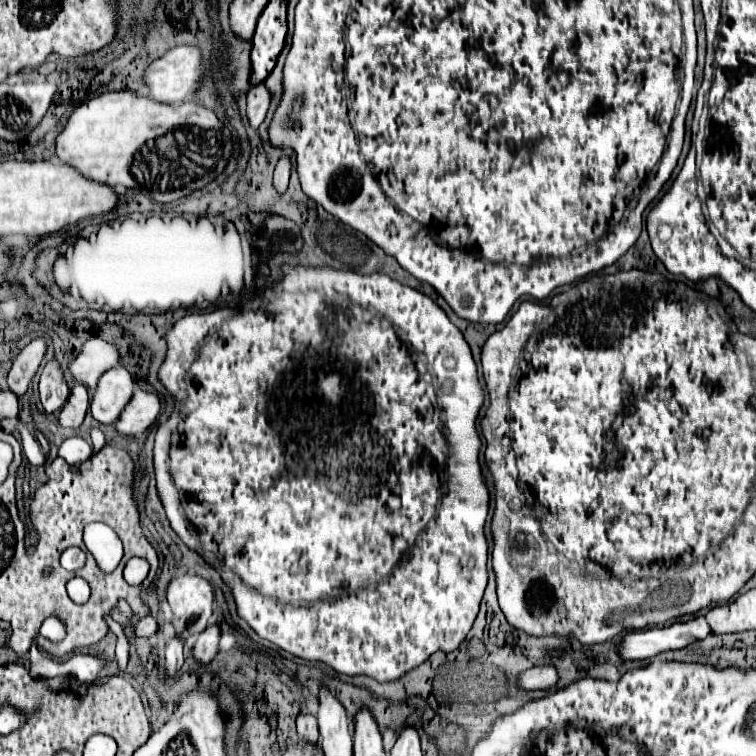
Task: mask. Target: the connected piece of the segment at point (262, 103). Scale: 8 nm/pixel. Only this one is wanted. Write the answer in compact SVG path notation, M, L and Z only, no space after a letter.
M264 83L250 89L250 93L248 93L248 119L254 129L258 129L260 123L266 119L266 113L270 109L270 99L272 99L272 93Z

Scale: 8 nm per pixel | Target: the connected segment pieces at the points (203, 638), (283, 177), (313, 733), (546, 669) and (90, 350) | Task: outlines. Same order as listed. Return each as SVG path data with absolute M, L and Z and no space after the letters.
M212 623L200 633L198 641L194 643L194 657L202 663L210 663L218 653L218 643L220 643L220 627Z
M280 157L280 161L276 163L276 171L274 171L274 187L278 193L284 193L290 181L290 173L292 173L292 159L290 157Z
M300 713L298 719L296 719L296 725L298 725L298 733L304 739L308 739L308 741L316 741L318 739L318 723L316 723L314 715Z
M552 665L532 667L520 675L520 687L524 689L550 689L558 683L558 671Z
M92 337L84 343L84 351L70 363L70 371L78 383L94 387L98 383L98 375L102 375L102 371L108 371L110 367L116 367L118 363L118 347L100 337Z

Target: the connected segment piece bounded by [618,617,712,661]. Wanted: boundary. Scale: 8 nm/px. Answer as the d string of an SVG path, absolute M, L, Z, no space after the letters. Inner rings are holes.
M704 617L690 619L686 623L674 623L670 627L658 627L648 631L636 631L622 639L620 655L622 659L650 659L666 651L684 649L694 641L706 639L706 635L712 635L710 625Z

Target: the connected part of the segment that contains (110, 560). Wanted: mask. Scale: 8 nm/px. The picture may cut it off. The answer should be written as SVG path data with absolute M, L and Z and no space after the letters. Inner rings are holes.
M88 523L84 527L86 549L94 555L100 569L114 571L122 559L122 541L106 523Z

